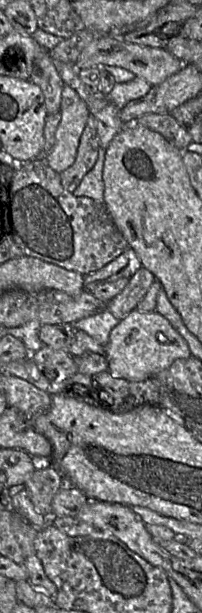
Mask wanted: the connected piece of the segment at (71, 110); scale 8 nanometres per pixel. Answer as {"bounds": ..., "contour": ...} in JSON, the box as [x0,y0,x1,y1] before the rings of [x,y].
{"bounds":[43,85,90,173],"contour":[[[67,85],[62,91],[60,115],[54,143],[43,155],[47,164],[59,173],[74,163],[81,135],[90,118],[86,103]]]}

